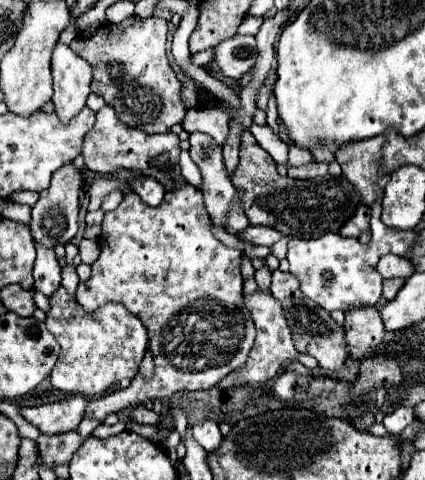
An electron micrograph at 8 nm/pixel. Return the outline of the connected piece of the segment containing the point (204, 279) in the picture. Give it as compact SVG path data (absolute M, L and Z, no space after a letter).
M187 184L181 190L167 192L161 206L147 206L137 194L125 194L117 210L107 212L101 224L99 246L101 254L95 260L93 274L89 280L77 286L77 302L85 312L93 312L107 302L123 304L131 314L135 314L149 334L149 350L155 362L155 374L145 378L135 374L131 386L93 398L87 404L85 416L105 420L107 414L119 412L125 406L145 404L147 400L169 398L183 390L207 390L215 386L221 378L233 372L247 360L247 354L255 340L255 326L251 314L243 306L243 278L241 278L241 252L225 248L209 228L209 214L203 204L203 196L197 188Z

